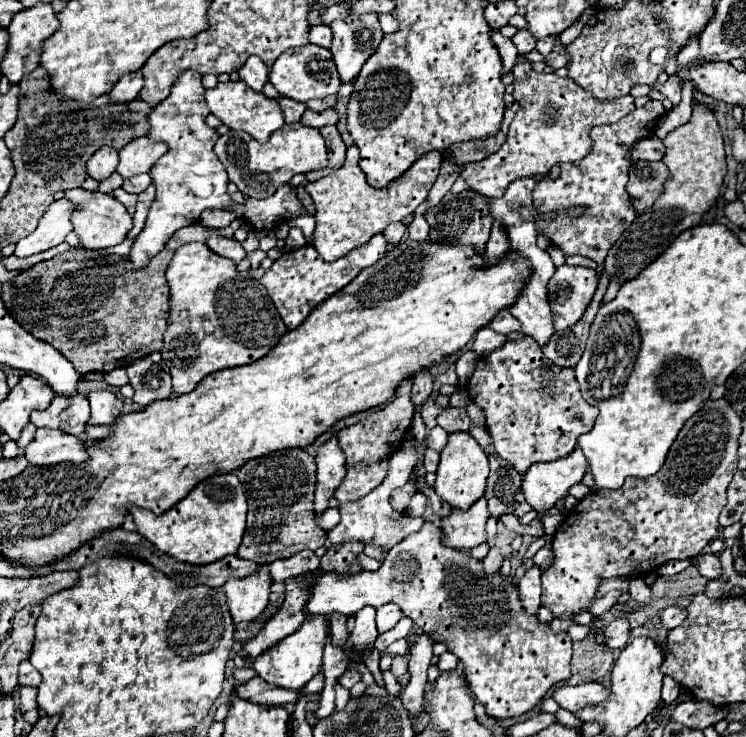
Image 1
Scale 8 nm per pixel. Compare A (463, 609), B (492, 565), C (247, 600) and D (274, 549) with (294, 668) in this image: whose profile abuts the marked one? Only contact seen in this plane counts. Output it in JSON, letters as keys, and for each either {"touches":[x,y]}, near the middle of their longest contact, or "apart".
{"A":{"touches":[321,614]},"B":"apart","C":"apart","D":"apart"}

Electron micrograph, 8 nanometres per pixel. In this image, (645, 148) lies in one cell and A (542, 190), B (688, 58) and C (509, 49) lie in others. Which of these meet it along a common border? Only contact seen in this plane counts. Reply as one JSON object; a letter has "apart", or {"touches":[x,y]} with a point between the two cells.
{"A":{"touches":[634,142]},"B":"apart","C":"apart"}

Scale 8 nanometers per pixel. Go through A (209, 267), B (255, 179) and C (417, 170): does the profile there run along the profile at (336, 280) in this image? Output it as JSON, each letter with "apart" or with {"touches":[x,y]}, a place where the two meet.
{"A":{"touches":[274,305]},"B":"apart","C":{"touches":[342,256]}}

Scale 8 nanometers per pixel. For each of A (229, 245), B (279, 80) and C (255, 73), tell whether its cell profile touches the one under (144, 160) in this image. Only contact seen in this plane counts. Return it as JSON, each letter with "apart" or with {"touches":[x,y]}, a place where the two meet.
{"A":"apart","B":"apart","C":"apart"}

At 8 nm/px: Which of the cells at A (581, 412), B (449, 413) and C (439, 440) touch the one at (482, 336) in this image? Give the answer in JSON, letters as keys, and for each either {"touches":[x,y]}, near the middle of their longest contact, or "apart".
{"A":{"touches":[494,350]},"B":"apart","C":"apart"}

